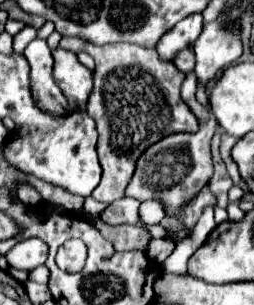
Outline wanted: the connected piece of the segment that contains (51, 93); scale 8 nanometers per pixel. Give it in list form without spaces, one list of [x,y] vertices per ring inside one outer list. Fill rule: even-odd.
[[[35,38],[25,48],[25,56],[28,62],[31,62],[31,90],[37,100],[37,106],[49,114],[67,114],[69,104],[51,76],[53,56],[47,46],[47,40]]]

